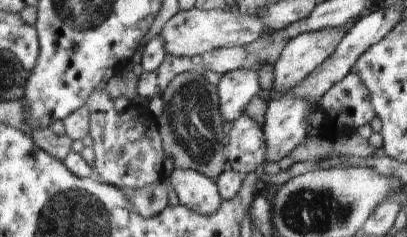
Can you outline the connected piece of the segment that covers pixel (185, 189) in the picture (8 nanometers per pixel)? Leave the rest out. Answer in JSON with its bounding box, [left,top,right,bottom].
[168,168,222,215]

